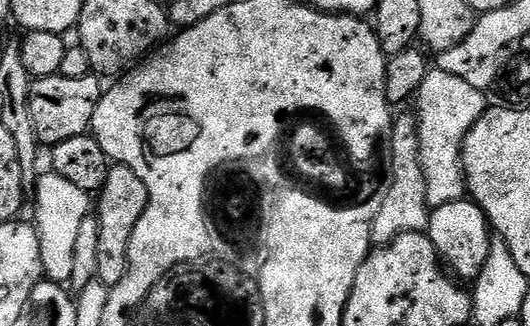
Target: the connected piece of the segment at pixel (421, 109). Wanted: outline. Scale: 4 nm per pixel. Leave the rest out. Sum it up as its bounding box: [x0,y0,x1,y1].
[416,68,488,210]

